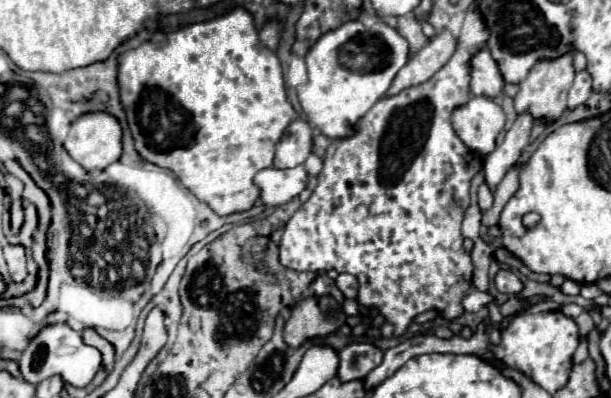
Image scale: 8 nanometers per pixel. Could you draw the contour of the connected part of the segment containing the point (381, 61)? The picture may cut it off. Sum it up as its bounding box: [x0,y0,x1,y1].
[297,19,407,139]

